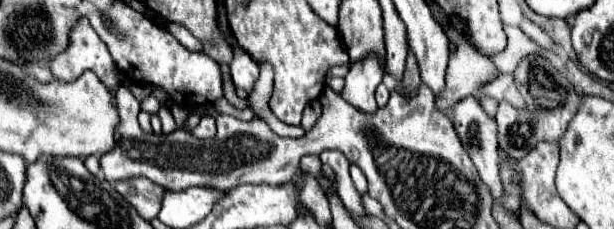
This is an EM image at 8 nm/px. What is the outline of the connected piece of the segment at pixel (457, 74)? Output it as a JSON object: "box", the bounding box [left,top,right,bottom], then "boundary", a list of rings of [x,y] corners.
{"box":[436,21,500,113],"boundary":[[[450,21],[444,23],[444,33],[446,33],[448,41],[454,43],[456,47],[454,47],[454,51],[450,51],[450,63],[448,63],[448,71],[446,71],[446,91],[442,93],[442,99],[436,97],[436,101],[438,101],[438,109],[440,109],[440,111],[450,113],[450,109],[454,107],[454,103],[456,103],[458,99],[468,97],[468,95],[478,95],[480,89],[482,89],[486,83],[490,83],[492,79],[496,79],[496,77],[500,75],[500,71],[498,71],[498,67],[494,65],[494,61],[492,61],[490,57],[478,53],[478,51],[470,45],[470,43],[464,39],[464,35],[462,35]]]}

